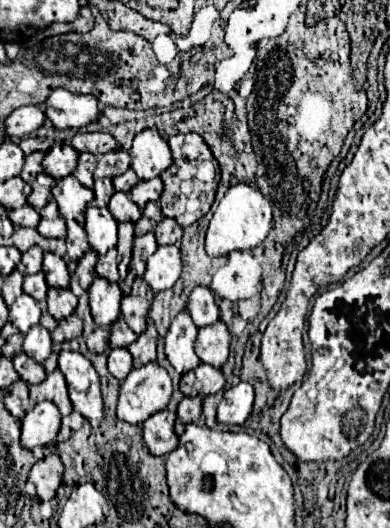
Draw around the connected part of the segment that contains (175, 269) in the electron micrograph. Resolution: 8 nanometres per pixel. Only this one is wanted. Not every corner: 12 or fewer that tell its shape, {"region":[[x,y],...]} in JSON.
{"region":[[160,246],[146,264],[154,292],[168,290],[182,272],[178,246]]}

